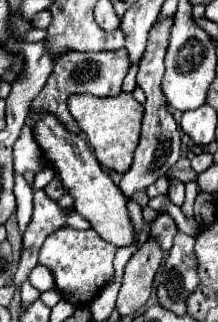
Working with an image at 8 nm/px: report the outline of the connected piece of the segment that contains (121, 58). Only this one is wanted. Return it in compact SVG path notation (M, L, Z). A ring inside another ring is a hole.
M125 48L115 52L67 52L55 60L55 66L47 84L43 86L43 90L37 94L37 98L31 104L31 114L33 116L43 112L53 114L67 130L81 136L83 130L75 130L75 120L69 114L67 98L73 94L91 94L97 98L119 96L127 70L129 70L129 56L125 54Z

